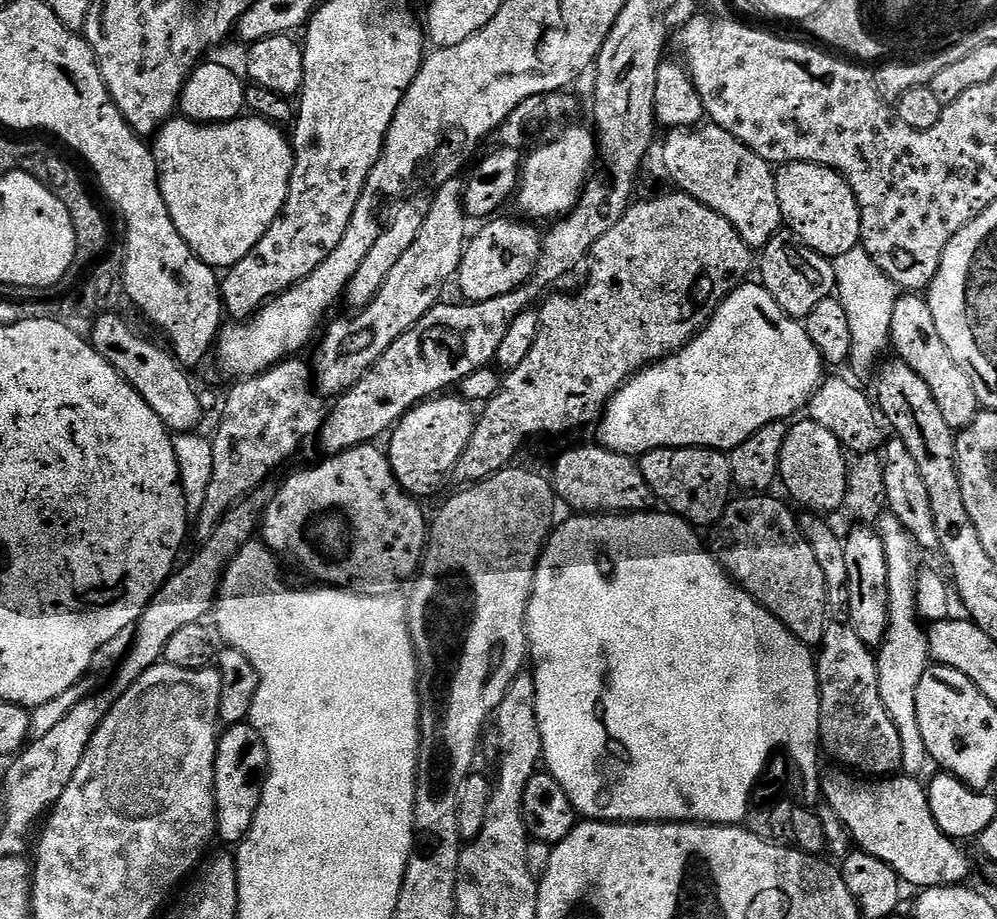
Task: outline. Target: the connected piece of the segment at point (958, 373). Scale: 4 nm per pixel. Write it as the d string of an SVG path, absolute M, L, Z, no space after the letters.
M904 294L897 299L894 318L890 318L890 334L891 351L902 362L906 362L906 366L910 366L910 370L914 370L914 374L926 382L926 386L930 386L930 394L934 394L947 425L953 430L970 426L970 422L974 422L981 411L978 394L974 394L974 382L970 382L958 362L950 358L950 350L946 350L946 342L942 342L942 334L938 334L934 314L930 314L930 306L923 295Z

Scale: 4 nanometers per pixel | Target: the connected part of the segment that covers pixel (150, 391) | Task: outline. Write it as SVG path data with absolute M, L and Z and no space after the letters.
M105 314L91 321L90 343L94 351L102 354L102 358L106 358L106 362L110 362L114 370L118 370L120 377L134 386L138 394L142 394L146 406L150 406L150 410L154 410L154 414L162 418L169 433L195 433L200 424L200 396L188 377L191 375L171 351L164 349L163 352L154 341L139 336L122 317L116 315L120 314Z

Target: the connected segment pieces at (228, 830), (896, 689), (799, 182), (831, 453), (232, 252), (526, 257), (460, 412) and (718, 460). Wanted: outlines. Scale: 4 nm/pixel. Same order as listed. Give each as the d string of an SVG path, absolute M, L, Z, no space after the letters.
M251 723L234 724L223 729L216 745L216 834L231 846L239 846L250 826L264 789L264 777L268 775L268 751Z
M890 514L878 520L878 531L882 546L886 550L888 567L888 629L884 640L876 652L878 666L878 694L882 694L882 706L898 729L902 738L902 772L905 776L919 777L923 768L930 762L926 742L922 742L922 730L918 730L918 682L930 667L928 638L925 625L916 611L916 580L918 565L912 557L913 541L908 532Z
M786 164L775 169L778 206L787 231L818 254L835 258L860 244L860 207L848 183L821 164Z
M810 419L801 420L801 424L793 423L788 429L780 455L779 479L782 484L784 480L785 490L809 513L836 512L847 494L850 460L846 449L840 445L838 438L834 438L834 434L830 434L830 430L825 430Z
M244 114L238 120L226 120L222 124L198 124L187 118L173 118L156 133L154 151L166 210L170 210L178 234L182 234L202 263L217 270L234 267L258 246L262 234L278 218L286 202L293 158L289 137L280 132L283 131L277 125L261 116Z
M492 218L483 225L480 233L473 235L464 245L464 257L460 263L460 269L456 271L454 284L460 287L460 292L465 301L481 304L490 298L498 298L502 294L510 294L515 288L522 288L533 279L536 264L540 260L542 236L535 232L531 223L520 220L500 220Z
M440 394L420 401L391 429L387 437L386 455L394 470L394 478L409 496L432 496L451 477L462 450L476 429L477 417L472 416L473 405L459 395Z
M659 448L639 457L640 473L646 478L653 497L671 515L687 520L700 530L717 524L734 492L730 462L725 453L714 448Z

